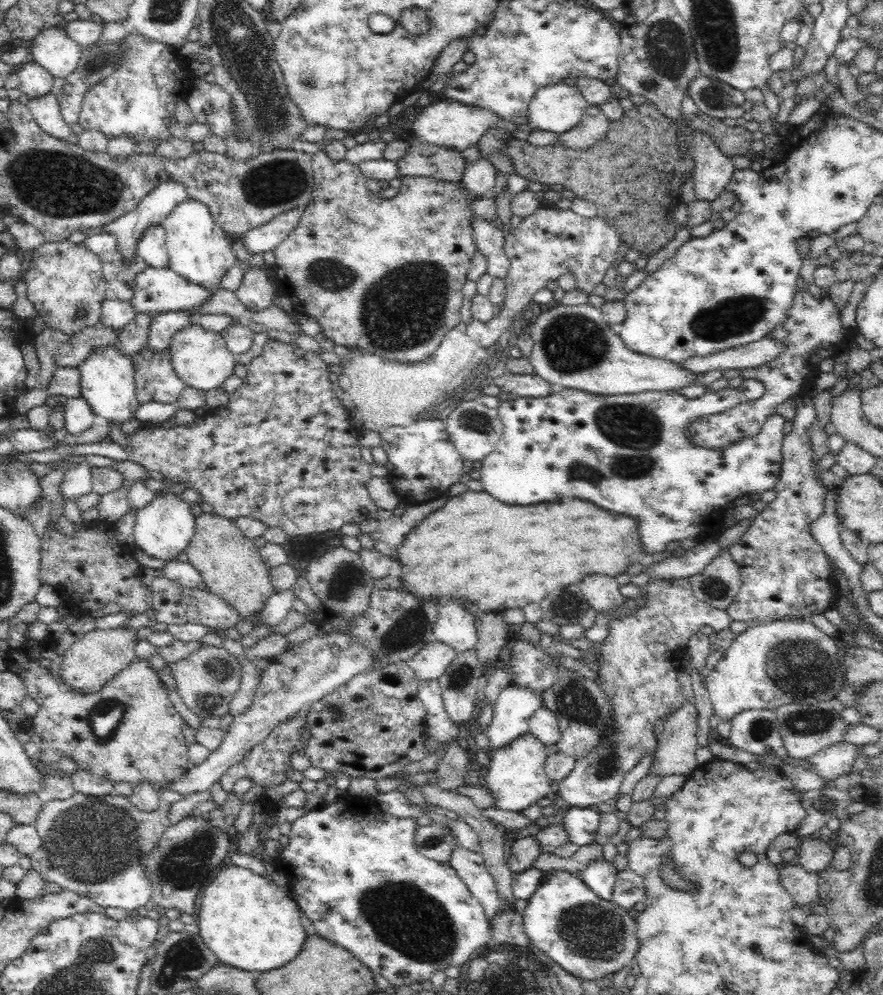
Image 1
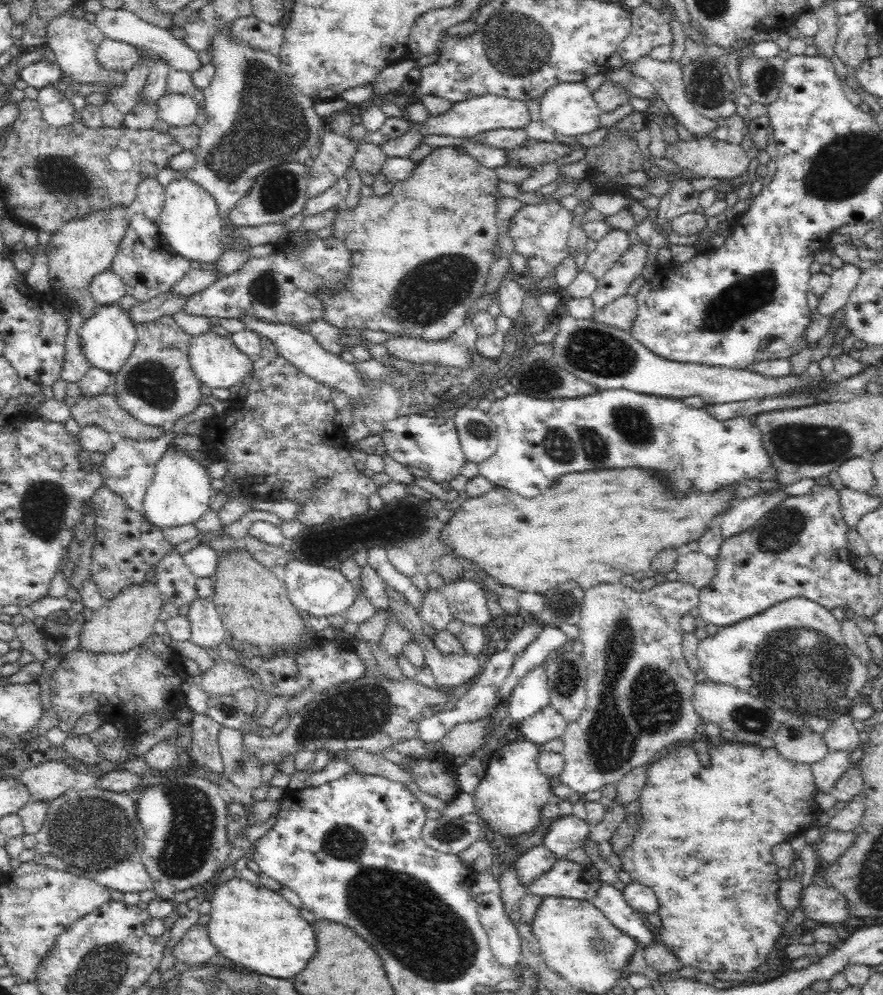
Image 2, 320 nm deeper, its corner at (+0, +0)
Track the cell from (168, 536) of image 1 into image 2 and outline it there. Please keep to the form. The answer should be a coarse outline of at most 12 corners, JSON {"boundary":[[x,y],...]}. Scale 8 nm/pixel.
{"boundary":[[166,448],[142,513],[162,529],[195,523],[215,495],[200,455]]}

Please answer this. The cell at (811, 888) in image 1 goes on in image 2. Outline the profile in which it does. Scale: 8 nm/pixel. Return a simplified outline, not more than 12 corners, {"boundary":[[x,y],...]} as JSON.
{"boundary":[[833,887],[801,893],[805,918],[830,925],[850,917]]}

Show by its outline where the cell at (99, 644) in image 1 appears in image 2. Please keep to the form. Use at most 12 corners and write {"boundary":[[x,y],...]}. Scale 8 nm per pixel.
{"boundary":[[155,579],[122,588],[81,629],[86,652],[126,652],[153,633]]}

